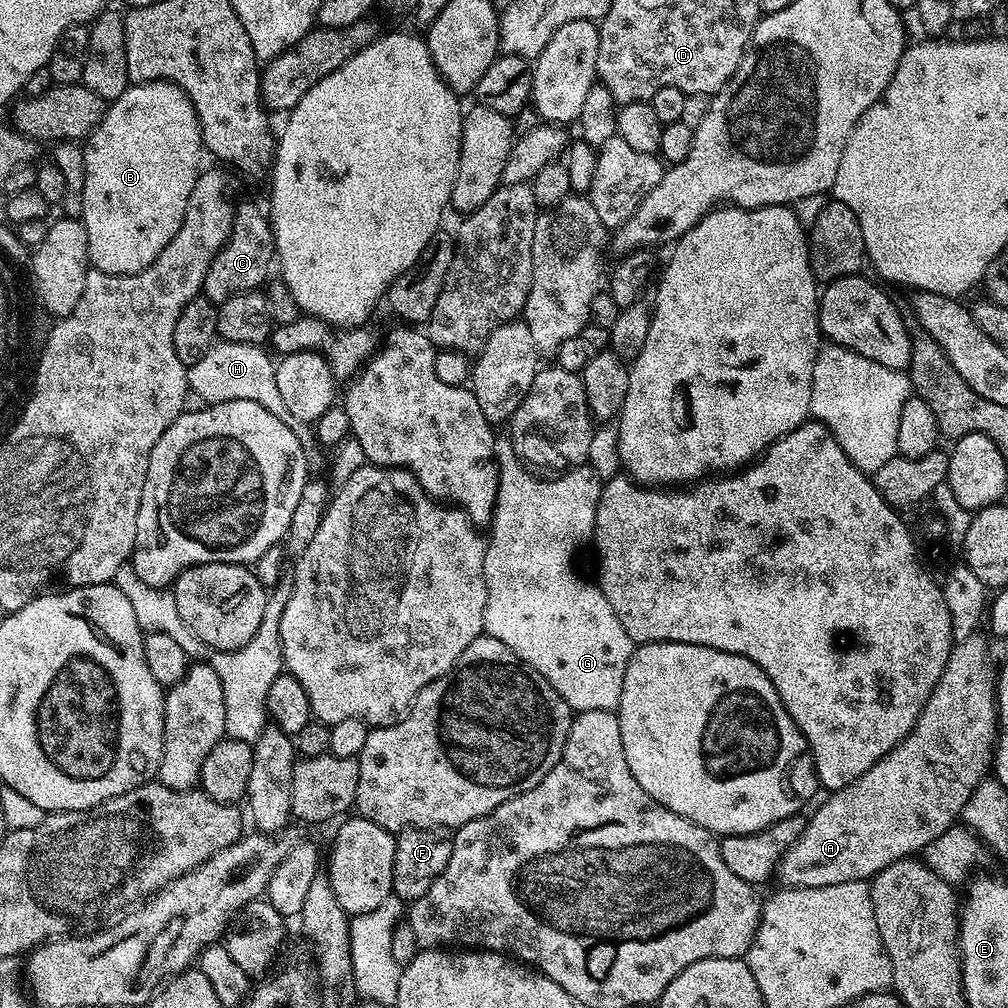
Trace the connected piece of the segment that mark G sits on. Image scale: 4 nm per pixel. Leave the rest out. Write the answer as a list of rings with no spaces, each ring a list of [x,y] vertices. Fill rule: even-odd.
[[[508,438],[497,439],[496,464],[500,468],[500,473],[498,474],[498,498],[496,499],[496,509],[492,515],[492,523],[490,525],[492,536],[489,535],[487,537],[488,553],[484,563],[484,589],[486,590],[484,632],[489,636],[498,638],[498,642],[502,642],[502,646],[506,646],[518,659],[523,660],[526,666],[530,666],[535,672],[542,674],[542,678],[546,678],[546,682],[550,682],[550,686],[554,686],[554,690],[558,690],[561,698],[572,707],[573,713],[585,712],[586,710],[606,710],[610,712],[619,709],[620,699],[622,698],[622,678],[626,678],[626,666],[632,657],[634,645],[630,634],[626,634],[622,622],[618,622],[610,602],[606,602],[606,598],[593,581],[591,584],[590,581],[583,580],[580,577],[580,568],[576,565],[576,559],[579,558],[580,551],[584,548],[584,543],[587,545],[592,538],[602,481],[598,478],[598,474],[587,466],[569,468],[567,472],[553,475],[551,478],[533,474],[525,467],[520,457],[516,455],[512,448],[511,439]]]

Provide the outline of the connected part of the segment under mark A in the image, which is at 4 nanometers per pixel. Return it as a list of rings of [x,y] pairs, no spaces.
[[[975,634],[953,647],[946,670],[942,670],[942,678],[938,678],[938,686],[934,686],[926,706],[898,747],[870,766],[862,778],[850,782],[850,786],[825,795],[816,813],[807,817],[798,842],[786,850],[776,868],[775,879],[781,880],[783,887],[821,888],[855,880],[871,881],[886,866],[923,853],[926,845],[961,819],[963,807],[993,767],[998,735],[997,669],[994,664],[992,668],[988,644],[981,636]]]

